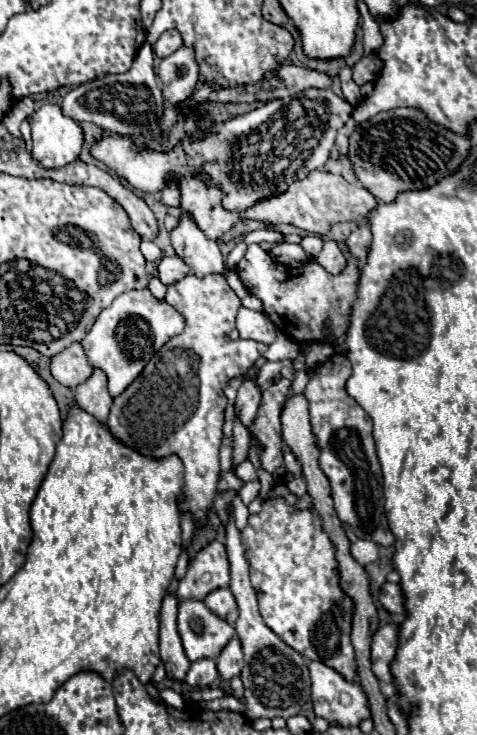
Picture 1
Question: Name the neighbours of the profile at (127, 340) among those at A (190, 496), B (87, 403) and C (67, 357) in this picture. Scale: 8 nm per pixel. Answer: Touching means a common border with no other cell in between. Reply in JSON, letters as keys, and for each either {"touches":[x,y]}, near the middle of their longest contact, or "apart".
{"A":{"touches":[160,347]},"B":{"touches":[106,380]},"C":{"touches":[85,354]}}

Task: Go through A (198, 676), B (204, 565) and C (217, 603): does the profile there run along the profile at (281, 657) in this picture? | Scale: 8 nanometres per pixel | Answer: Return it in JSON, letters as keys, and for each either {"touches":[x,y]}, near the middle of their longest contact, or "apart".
{"A":"apart","B":{"touches":[228,562]},"C":{"touches":[236,603]}}

